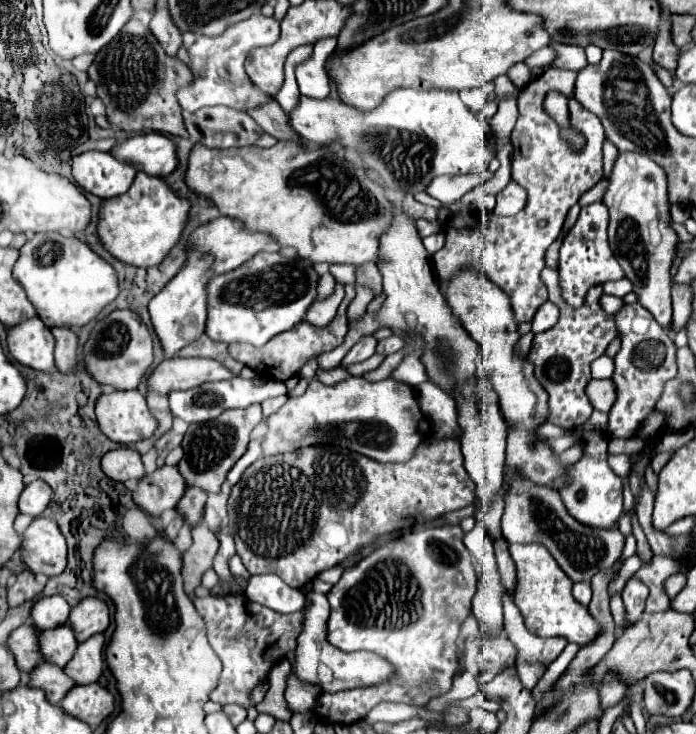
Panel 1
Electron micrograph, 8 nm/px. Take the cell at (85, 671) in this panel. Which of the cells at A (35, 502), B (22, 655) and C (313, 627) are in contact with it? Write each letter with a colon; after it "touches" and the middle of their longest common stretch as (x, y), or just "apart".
A: apart
B: apart
C: apart

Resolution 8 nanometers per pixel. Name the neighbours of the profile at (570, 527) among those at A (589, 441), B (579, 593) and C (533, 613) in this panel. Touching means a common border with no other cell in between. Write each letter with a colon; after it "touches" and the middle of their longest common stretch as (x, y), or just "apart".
A: touches (577, 519)
B: touches (581, 581)
C: touches (550, 555)

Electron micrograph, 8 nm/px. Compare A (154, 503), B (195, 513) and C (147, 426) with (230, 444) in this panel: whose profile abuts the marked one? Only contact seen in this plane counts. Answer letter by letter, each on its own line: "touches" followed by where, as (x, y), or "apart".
A: touches (181, 475)
B: touches (197, 487)
C: apart

